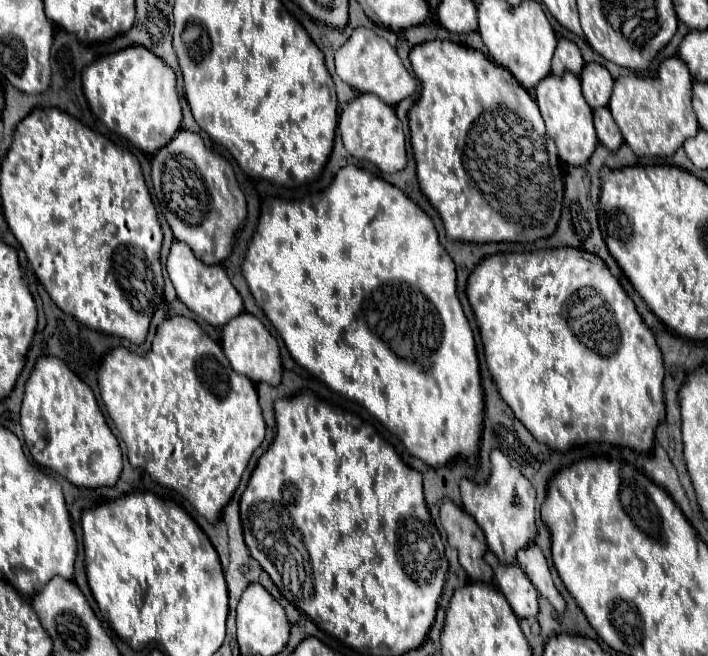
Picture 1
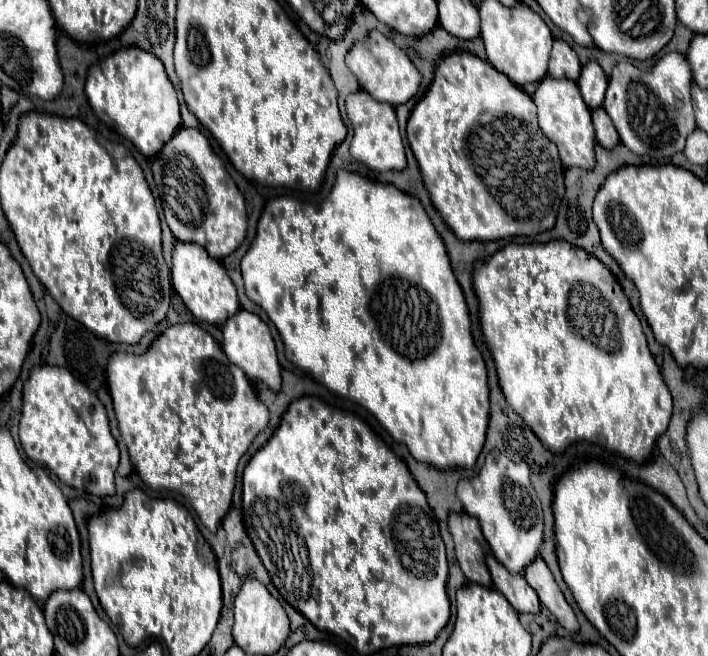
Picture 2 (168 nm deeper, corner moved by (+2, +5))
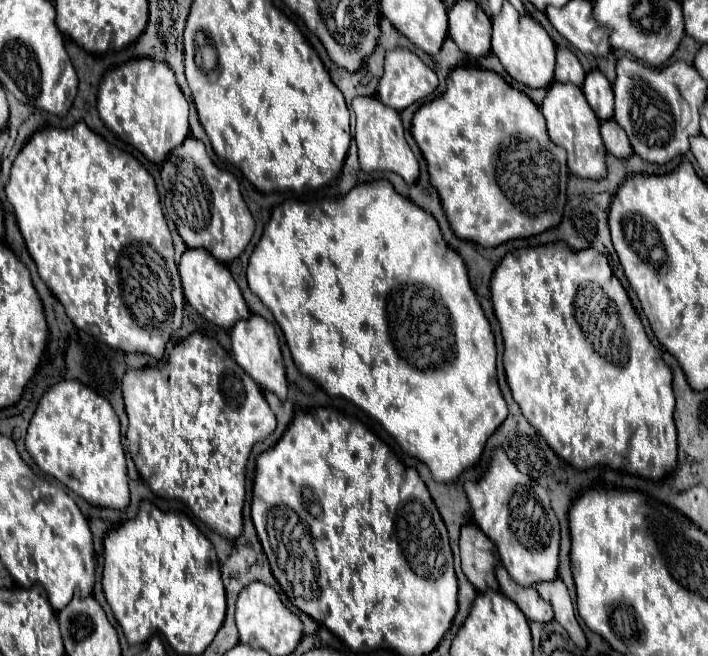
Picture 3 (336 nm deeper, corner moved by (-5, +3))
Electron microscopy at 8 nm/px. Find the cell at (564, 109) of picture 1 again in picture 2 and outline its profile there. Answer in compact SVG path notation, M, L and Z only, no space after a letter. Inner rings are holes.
M543 77L539 83L533 101L537 105L537 117L541 131L557 145L559 157L565 167L581 167L581 169L593 169L595 165L595 131L591 123L591 111L587 109L585 101L581 101L581 93L577 89L575 81L569 79L553 79Z

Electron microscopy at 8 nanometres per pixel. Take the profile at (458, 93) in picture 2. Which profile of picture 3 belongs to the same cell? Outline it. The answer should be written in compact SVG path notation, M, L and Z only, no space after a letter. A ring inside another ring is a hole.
M456 67L446 79L446 93L422 105L412 121L412 135L422 149L432 185L436 187L452 231L482 247L498 247L506 241L540 235L556 227L566 203L568 167L564 149L552 143L540 109L522 91L510 87L498 73L486 69Z

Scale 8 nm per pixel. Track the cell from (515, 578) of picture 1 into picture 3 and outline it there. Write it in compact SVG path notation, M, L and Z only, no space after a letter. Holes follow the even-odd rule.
M502 565L496 567L496 577L498 577L502 593L520 607L520 611L526 615L528 621L548 623L554 617L552 607L544 603L544 599L540 599L538 591L534 591L532 587L520 587L518 583L514 583Z

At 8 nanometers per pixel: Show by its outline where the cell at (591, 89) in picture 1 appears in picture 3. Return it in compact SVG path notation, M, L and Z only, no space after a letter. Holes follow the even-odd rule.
M590 71L586 75L586 81L582 85L582 93L588 101L588 105L594 109L600 121L610 119L614 115L614 91L608 79L598 71Z

